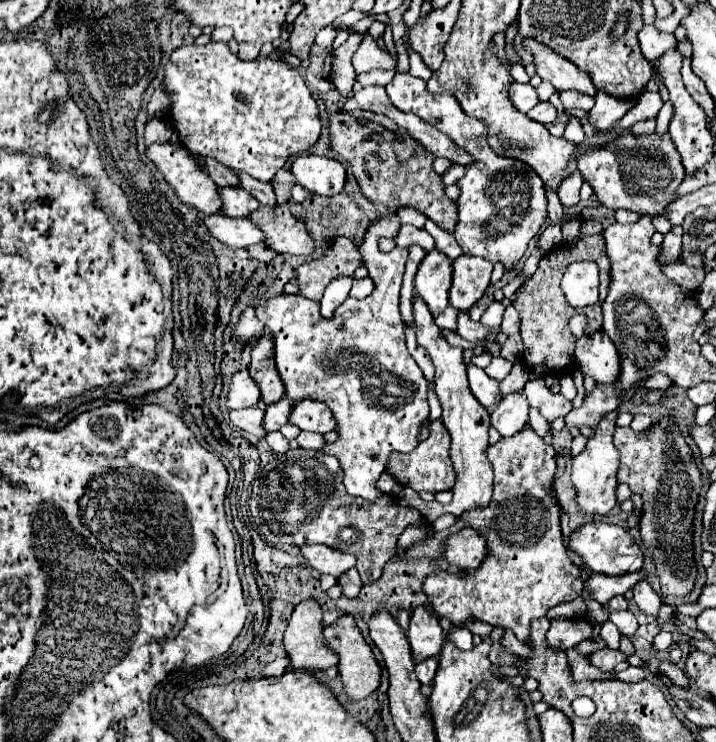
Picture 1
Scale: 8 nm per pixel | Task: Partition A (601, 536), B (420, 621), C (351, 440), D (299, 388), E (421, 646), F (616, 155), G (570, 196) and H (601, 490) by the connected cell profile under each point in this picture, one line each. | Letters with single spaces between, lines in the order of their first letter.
A
B E
C D
F
G
H

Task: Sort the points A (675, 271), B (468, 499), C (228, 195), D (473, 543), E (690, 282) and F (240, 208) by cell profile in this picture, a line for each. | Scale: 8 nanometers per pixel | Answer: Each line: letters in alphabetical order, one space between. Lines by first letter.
A E
B
C F
D

